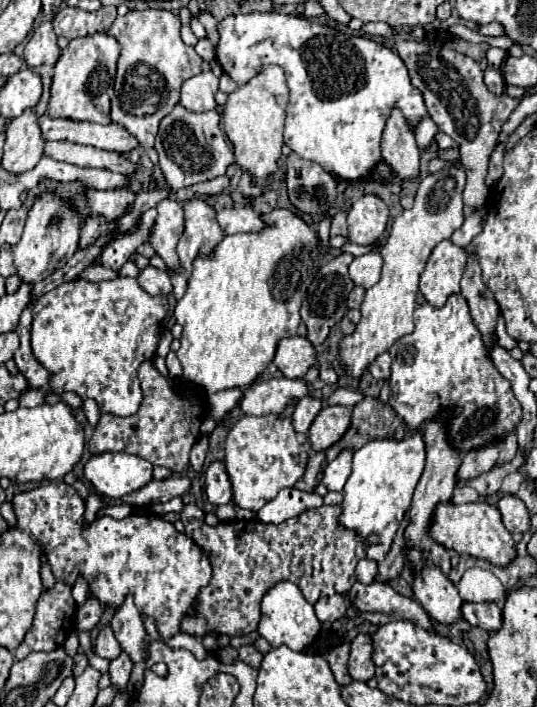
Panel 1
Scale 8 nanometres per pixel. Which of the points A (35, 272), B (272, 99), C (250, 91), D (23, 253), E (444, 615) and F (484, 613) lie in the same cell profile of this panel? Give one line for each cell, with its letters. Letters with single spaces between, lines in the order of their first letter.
A D
B C
E
F

